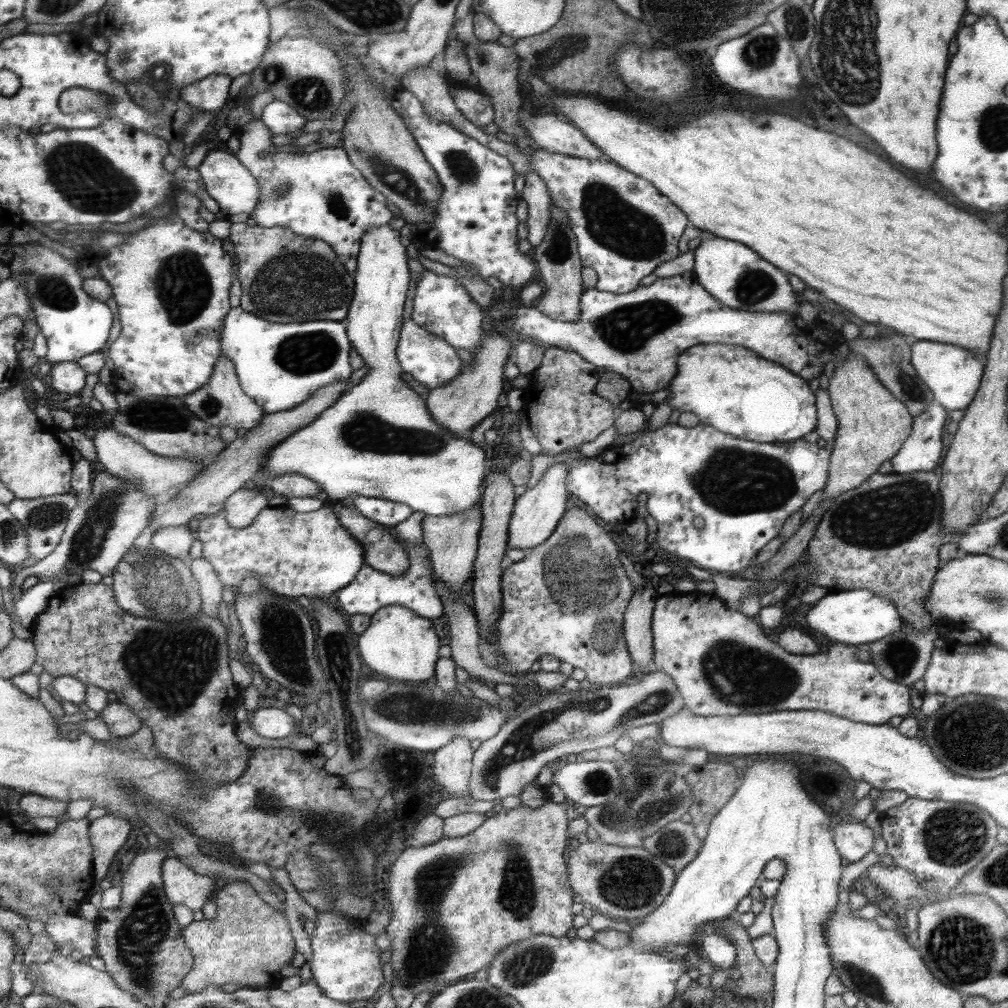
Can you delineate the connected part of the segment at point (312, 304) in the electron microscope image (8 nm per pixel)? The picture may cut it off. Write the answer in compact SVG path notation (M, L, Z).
M232 223L228 242L238 258L238 279L242 288L242 308L248 308L254 316L268 322L300 323L311 320L335 320L347 318L355 298L355 278L344 267L332 246L322 240L296 235L286 227L264 228L256 224Z

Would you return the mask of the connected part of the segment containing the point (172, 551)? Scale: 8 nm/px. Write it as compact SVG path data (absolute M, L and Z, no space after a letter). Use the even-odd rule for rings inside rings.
M187 525L159 528L153 533L150 546L169 558L186 559L194 537Z

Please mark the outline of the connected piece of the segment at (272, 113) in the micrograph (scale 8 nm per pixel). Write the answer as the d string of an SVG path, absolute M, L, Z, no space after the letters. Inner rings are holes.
M276 100L263 108L261 120L271 129L271 134L287 134L294 130L302 130L304 116L284 101Z

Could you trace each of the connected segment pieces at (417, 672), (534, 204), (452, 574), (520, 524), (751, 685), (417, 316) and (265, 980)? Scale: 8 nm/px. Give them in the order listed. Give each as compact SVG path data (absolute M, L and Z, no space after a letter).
M396 604L381 608L371 616L370 625L357 637L357 647L364 665L395 681L430 682L430 678L434 678L436 660L442 657L438 656L438 650L442 650L440 638L427 617Z
M534 171L525 174L524 202L528 205L528 242L536 248L548 230L551 194L544 179Z
M481 500L463 513L444 515L441 517L424 515L423 539L430 549L433 560L433 572L438 580L445 582L445 586L459 594L470 576L473 576L475 560L479 547L479 536L483 521Z
M555 463L545 470L537 486L516 499L515 514L511 516L508 527L508 549L520 548L527 552L531 548L539 547L550 538L570 506L571 498L567 494L567 480L567 464Z
M690 588L686 592L658 595L651 627L654 632L654 665L657 671L672 677L684 700L684 708L693 714L708 717L818 710L875 726L889 725L896 717L913 715L909 687L887 680L874 663L860 661L856 657L857 646L836 644L828 652L813 655L789 653L780 644L768 640L764 630L750 616L730 608L715 593Z
M424 270L416 283L412 320L434 336L447 341L454 349L464 349L474 353L484 339L484 313L478 303L474 304L468 292L458 284L458 280L448 276L437 276Z
M246 881L221 882L214 901L215 918L192 921L183 927L183 937L194 954L195 966L181 986L186 987L188 993L196 993L212 984L239 984L248 988L280 985L283 980L280 971L290 965L296 954L285 914L270 908Z

